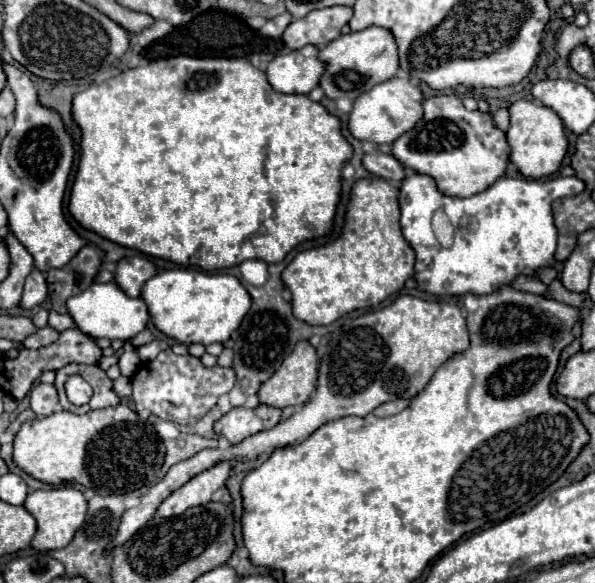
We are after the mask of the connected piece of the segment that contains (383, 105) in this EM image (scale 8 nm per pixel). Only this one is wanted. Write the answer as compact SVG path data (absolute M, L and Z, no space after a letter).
M392 78L376 88L364 92L354 100L354 108L350 112L348 130L358 140L372 140L376 144L392 144L404 132L412 130L424 116L422 108L424 96L418 86L414 86L408 78Z

